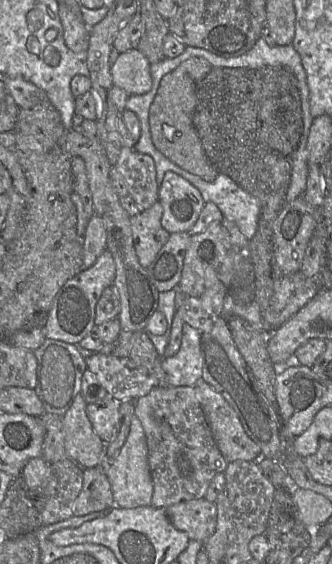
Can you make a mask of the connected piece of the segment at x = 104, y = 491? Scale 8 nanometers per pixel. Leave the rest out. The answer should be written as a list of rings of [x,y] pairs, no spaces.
[[[103,467],[84,469],[83,485],[74,503],[73,515],[84,516],[114,506],[111,485]]]

